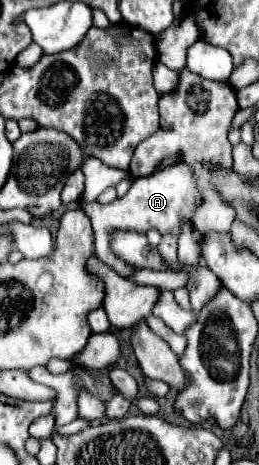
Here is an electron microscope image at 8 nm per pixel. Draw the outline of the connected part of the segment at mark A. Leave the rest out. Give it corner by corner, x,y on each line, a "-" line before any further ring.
175,164
175,166
163,168
163,170
147,176
147,178
135,178
129,192
123,198
117,198
115,202
109,202
109,204
101,204
97,200
95,202
81,202
81,208
89,216
93,230
95,230
97,258
101,258
113,270
117,270
117,274
127,276
135,268
131,268
121,258
111,254
109,232
115,230
115,228
137,230
137,232
147,232
149,228
157,228
161,234
167,234
167,232
179,234
179,220
191,218
199,200
201,200
201,194
195,188
191,168
187,164

